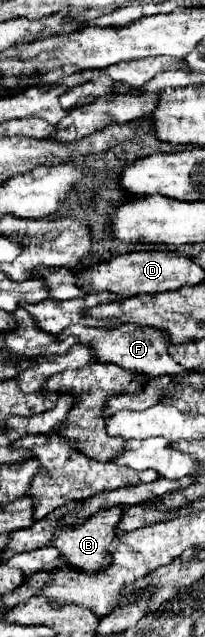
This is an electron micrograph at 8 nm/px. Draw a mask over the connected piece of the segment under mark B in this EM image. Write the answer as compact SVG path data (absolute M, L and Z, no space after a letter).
M119 506L107 508L107 510L99 510L87 522L57 532L57 536L53 538L53 546L61 552L61 556L71 566L75 566L75 568L79 568L79 570L83 570L87 574L95 574L95 570L105 570L107 562L111 562L109 544L119 536L117 534L117 526L119 526L121 518L123 518L123 508L119 508Z

